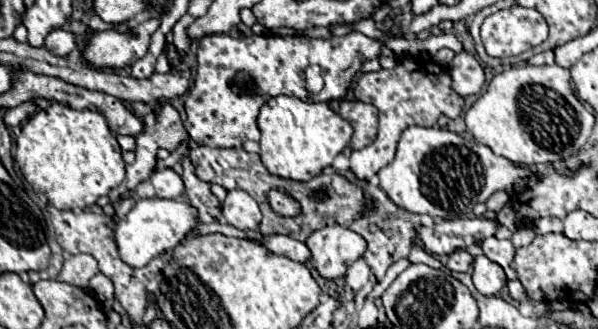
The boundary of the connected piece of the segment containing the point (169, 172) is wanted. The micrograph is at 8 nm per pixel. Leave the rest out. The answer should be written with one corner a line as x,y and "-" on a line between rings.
169,167
153,171
151,183
155,187
157,197
161,197
161,199
177,199
185,193
185,185
183,185
181,177

